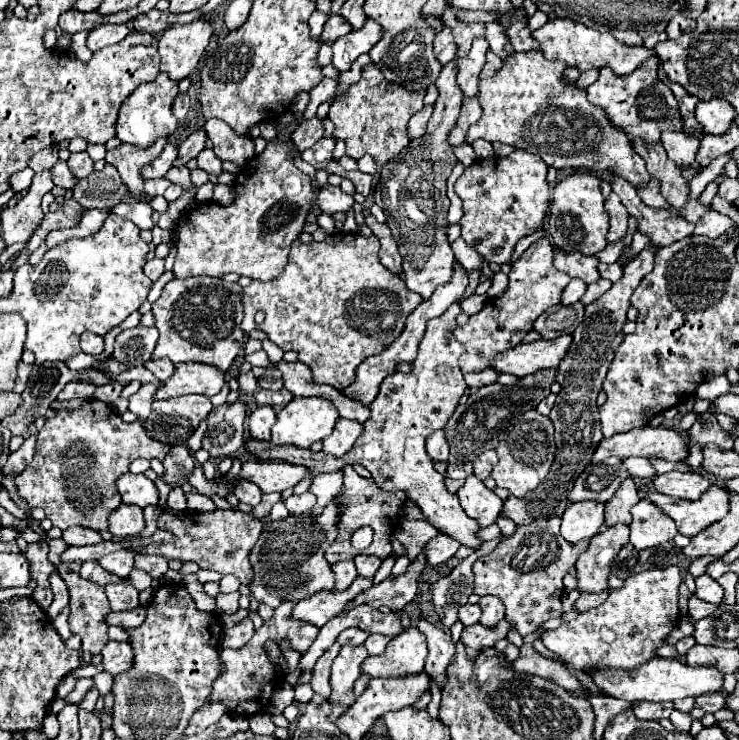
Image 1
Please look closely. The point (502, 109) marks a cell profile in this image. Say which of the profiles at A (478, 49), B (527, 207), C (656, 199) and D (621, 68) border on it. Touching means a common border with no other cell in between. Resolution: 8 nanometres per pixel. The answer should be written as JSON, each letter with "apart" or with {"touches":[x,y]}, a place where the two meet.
{"A":{"touches":[477,88]},"B":{"touches":[534,153]},"C":{"touches":[644,184]},"D":{"touches":[551,60]}}

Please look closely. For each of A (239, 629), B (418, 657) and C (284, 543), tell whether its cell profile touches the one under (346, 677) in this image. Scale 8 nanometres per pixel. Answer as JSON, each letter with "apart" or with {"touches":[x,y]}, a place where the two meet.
{"A":"apart","B":{"touches":[361,664]},"C":"apart"}

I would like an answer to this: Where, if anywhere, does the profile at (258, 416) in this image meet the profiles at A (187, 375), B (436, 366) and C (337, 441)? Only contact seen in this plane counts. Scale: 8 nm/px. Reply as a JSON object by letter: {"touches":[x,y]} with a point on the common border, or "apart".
{"A":"apart","B":{"touches":[256,439]},"C":"apart"}

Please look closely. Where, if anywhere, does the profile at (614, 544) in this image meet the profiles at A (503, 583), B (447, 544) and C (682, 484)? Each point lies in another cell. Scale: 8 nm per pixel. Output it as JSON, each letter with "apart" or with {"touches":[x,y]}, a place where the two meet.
{"A":{"touches":[581,553]},"B":"apart","C":"apart"}

